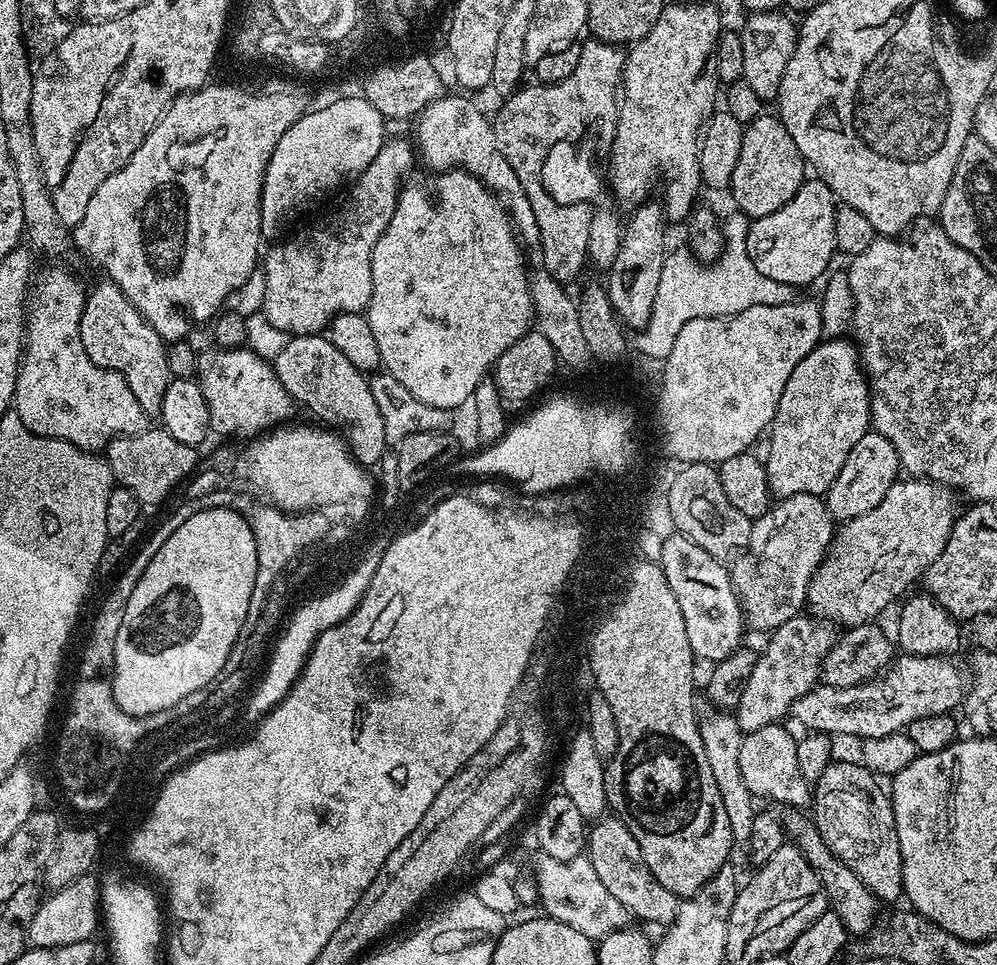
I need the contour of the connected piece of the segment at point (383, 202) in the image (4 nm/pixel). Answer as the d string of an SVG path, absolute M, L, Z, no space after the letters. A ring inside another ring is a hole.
M385 139L384 145L370 166L355 180L347 185L344 197L337 208L320 216L309 228L293 234L289 240L276 244L265 251L262 256L262 272L264 268L264 308L262 315L278 330L292 336L311 336L327 329L336 316L343 312L363 313L370 302L372 293L372 255L378 238L388 229L390 218L396 209L396 200L400 197L400 189L405 183L404 175L412 168L414 148L404 140Z

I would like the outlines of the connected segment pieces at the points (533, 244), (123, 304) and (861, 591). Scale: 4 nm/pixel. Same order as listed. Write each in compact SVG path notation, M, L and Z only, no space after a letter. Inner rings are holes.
M442 94L434 102L428 103L416 118L417 141L415 140L415 143L419 157L421 154L425 162L437 171L461 170L478 177L504 205L517 241L523 247L539 249L540 231L537 219L534 218L534 212L530 209L530 202L522 190L514 168L498 148L491 119L486 118L481 110L466 97L448 95Z
M103 283L93 292L91 289L84 301L80 319L82 348L95 365L123 374L145 417L159 417L166 386L172 379L166 342L117 284Z
M898 478L892 483L890 490L886 490L886 498L882 498L878 506L866 510L866 514L853 520L843 521L835 529L832 547L828 549L824 561L808 584L807 611L815 619L831 622L836 626L853 626L875 621L876 615L891 600L899 601L915 580L917 583L948 545L958 517L958 507L956 508L956 500L952 496L955 496L953 489L947 484L936 484L933 480L923 478Z

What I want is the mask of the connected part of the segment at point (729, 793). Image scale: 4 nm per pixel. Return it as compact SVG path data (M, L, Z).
M724 710L716 711L720 712L712 712L709 716L701 715L699 717L702 750L706 750L706 762L710 762L710 770L714 773L714 782L718 782L718 790L722 794L722 804L726 806L726 816L730 818L733 841L737 845L744 846L748 843L750 832L754 830L754 818L758 811L757 805L752 805L754 797L742 778L742 766L740 765L740 751L746 733L740 728L735 715Z

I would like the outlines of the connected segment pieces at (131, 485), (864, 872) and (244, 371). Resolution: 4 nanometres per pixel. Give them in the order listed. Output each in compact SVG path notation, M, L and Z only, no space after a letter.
M162 426L145 427L135 434L115 436L106 449L106 459L112 479L117 485L134 494L141 505L160 504L172 492L175 484L183 485L197 471L196 452L193 445L178 442Z
M833 759L814 782L814 823L831 852L862 878L877 900L887 902L904 896L904 867L892 801L876 779L877 773L863 762Z
M212 346L209 349L209 352L199 353L195 375L206 398L211 431L215 435L217 432L220 436L237 436L240 442L244 442L249 438L259 438L291 421L288 419L298 412L298 405L286 386L278 382L275 367L269 361L254 354L247 346Z

